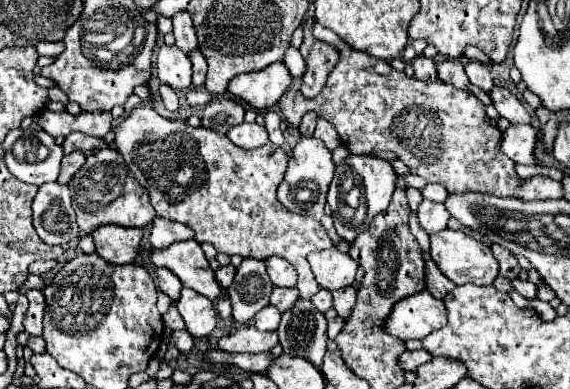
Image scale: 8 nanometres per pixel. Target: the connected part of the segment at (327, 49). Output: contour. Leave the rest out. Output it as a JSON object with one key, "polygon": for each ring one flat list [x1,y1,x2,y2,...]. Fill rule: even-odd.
{"polygon":[[310,16,302,22,302,28,304,28,304,42,300,46,300,54,306,60,306,72,302,76,300,92,308,98,314,98,326,84,328,72,336,66,338,52,334,46,318,42,312,36,312,18]]}

